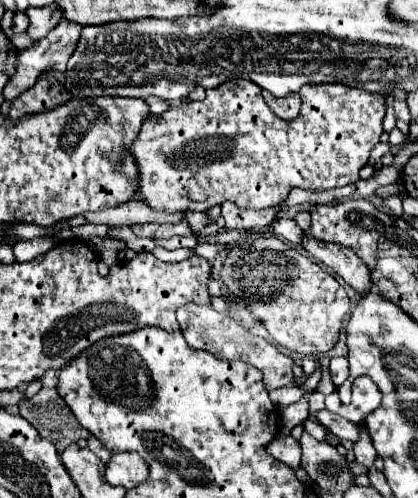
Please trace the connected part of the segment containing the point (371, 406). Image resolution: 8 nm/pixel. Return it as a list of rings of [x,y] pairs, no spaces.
[[[358,377],[352,385],[352,403],[350,405],[338,405],[334,407],[330,403],[330,395],[326,397],[326,409],[352,421],[352,423],[364,423],[368,413],[372,413],[382,403],[382,393],[368,377]]]

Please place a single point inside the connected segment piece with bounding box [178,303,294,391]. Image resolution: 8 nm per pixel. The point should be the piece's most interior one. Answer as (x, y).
(221, 335)

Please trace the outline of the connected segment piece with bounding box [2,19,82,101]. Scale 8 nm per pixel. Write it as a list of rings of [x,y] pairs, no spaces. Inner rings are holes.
[[[62,19],[62,21],[50,31],[48,37],[40,39],[34,47],[20,51],[16,75],[10,77],[10,81],[6,83],[6,87],[4,87],[4,91],[2,91],[2,93],[4,93],[4,99],[6,99],[6,101],[14,101],[20,93],[24,93],[26,89],[30,89],[30,87],[34,85],[36,77],[38,77],[42,71],[46,71],[46,69],[66,71],[66,63],[68,63],[68,59],[72,57],[72,51],[76,51],[76,43],[78,43],[78,39],[80,39],[80,31],[82,31],[82,27],[80,27],[78,23],[72,23],[72,21],[68,21],[68,19]]]

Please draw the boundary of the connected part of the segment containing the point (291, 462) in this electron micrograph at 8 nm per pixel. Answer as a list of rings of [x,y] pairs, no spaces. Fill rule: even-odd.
[[[278,435],[268,443],[268,453],[274,459],[280,459],[282,463],[288,463],[288,467],[298,469],[300,467],[300,445],[290,435]]]

